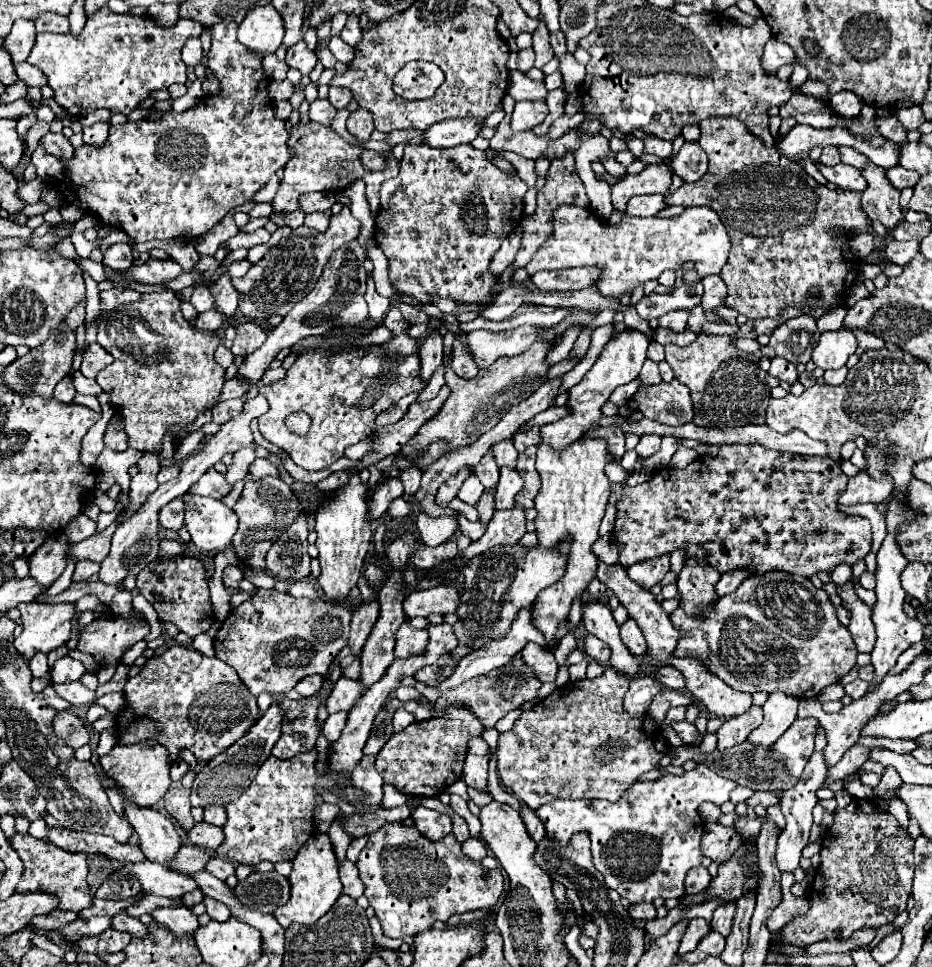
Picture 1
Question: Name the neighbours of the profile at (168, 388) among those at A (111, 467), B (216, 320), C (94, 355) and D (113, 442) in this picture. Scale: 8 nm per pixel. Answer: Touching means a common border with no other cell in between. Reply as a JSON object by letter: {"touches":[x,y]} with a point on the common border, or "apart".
{"A":{"touches":[135,449]},"B":{"touches":[203,330]},"C":{"touches":[106,351]},"D":{"touches":[127,436]}}

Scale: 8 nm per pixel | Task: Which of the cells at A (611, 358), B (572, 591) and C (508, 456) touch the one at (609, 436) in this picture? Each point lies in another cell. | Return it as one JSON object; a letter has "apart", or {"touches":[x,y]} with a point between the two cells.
{"A":{"touches":[588,429]},"B":{"touches":[603,442]},"C":"apart"}

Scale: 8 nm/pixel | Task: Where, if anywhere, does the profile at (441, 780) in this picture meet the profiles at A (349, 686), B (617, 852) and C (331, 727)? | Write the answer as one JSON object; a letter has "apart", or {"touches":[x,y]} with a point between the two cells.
{"A":"apart","B":"apart","C":"apart"}

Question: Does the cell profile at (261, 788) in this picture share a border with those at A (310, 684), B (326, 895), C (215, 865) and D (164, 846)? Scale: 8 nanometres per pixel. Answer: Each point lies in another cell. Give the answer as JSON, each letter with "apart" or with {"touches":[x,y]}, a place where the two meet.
{"A":"apart","B":{"touches":[304,844]},"C":{"touches":[225,858]},"D":"apart"}

